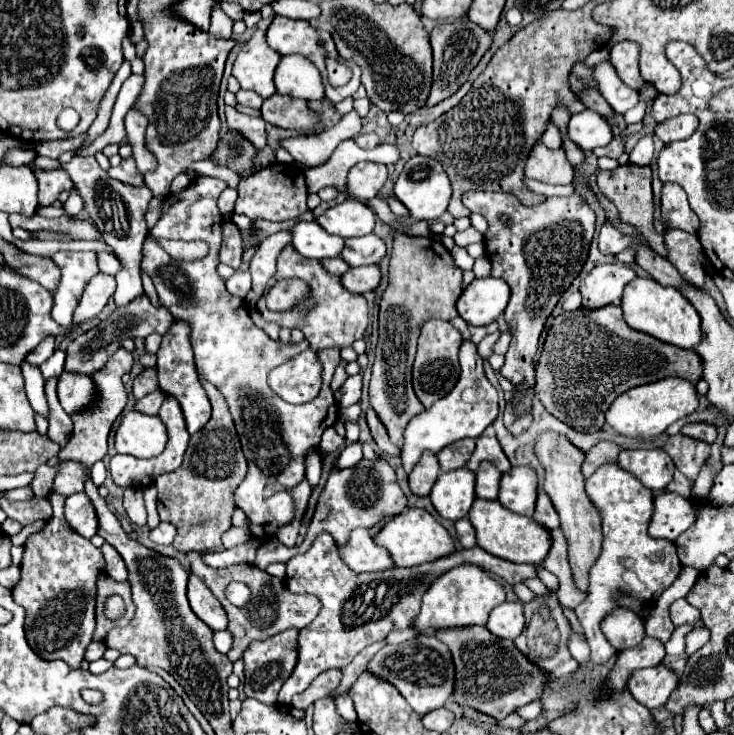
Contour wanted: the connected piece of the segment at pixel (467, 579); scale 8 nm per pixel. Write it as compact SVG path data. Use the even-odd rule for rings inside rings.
M458 565L444 575L440 575L424 593L422 597L422 611L414 621L414 629L424 635L428 631L434 631L436 627L458 627L458 625L486 625L490 611L506 601L504 587L490 577L488 571L480 569L478 565Z

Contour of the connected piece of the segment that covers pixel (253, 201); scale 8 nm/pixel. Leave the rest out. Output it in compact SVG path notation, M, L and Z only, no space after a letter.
M276 163L276 165L268 165L256 173L252 173L250 177L242 177L240 185L238 185L238 199L236 199L236 213L244 213L250 219L268 219L268 221L288 221L288 219L296 219L302 213L308 211L306 207L306 183L304 183L304 175L300 169L296 169L294 165L284 165L284 163Z

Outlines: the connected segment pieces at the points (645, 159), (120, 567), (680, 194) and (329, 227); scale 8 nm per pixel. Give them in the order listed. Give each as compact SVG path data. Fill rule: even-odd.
M654 132L643 137L629 154L629 161L639 166L649 166L654 155Z
M104 543L100 547L102 555L104 555L104 561L106 561L106 573L116 579L116 581L124 581L128 575L126 575L126 565L124 565L124 559L120 559L120 555L116 553L114 547L110 547L108 543Z
M666 183L661 192L662 221L666 229L682 229L686 233L698 233L696 213L690 211L684 189L674 183Z
M344 201L340 205L330 207L324 215L320 215L318 225L324 227L332 235L368 235L374 229L376 215L370 207L358 203L358 201Z

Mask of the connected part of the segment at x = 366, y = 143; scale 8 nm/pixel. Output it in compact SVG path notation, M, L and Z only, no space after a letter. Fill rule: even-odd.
M360 133L356 139L354 139L362 149L374 149L380 145L380 139L376 133Z

